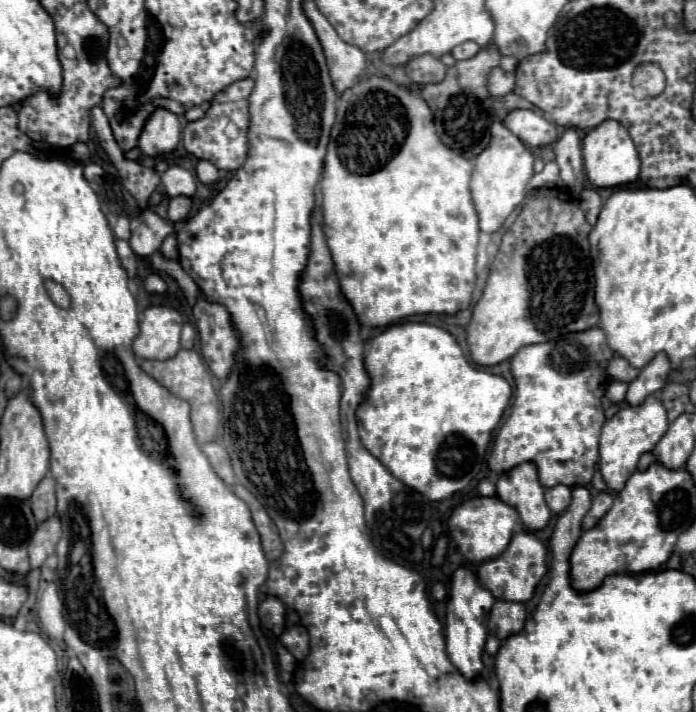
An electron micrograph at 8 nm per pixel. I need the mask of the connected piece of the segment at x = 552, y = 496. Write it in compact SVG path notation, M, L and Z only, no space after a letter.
M554 485L554 487L546 487L544 489L546 495L546 503L550 507L552 513L562 513L572 499L572 487L566 485Z

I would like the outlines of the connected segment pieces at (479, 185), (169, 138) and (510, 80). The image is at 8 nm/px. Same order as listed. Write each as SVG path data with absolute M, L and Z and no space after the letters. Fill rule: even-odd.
M500 119L492 123L492 137L488 147L474 161L474 175L470 183L472 199L480 217L480 231L494 233L502 227L506 217L522 203L526 195L526 185L534 175L534 155L532 151L502 125Z
M158 107L146 121L140 139L138 139L138 149L144 155L156 157L168 151L174 151L180 141L180 121L178 115L172 111Z
M496 67L488 77L488 91L492 93L492 97L504 97L506 93L512 93L514 87L516 87L514 73L506 73L500 67ZM506 83L508 83L508 89L506 89Z

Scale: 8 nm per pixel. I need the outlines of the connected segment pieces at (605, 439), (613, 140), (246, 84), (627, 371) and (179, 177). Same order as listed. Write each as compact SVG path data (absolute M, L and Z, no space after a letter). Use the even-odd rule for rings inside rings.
M646 397L644 403L638 407L622 407L618 413L614 413L602 427L600 433L600 473L608 485L610 491L624 489L628 477L636 471L638 459L642 453L652 451L654 445L660 441L660 437L668 429L668 417L664 405L654 397Z
M606 119L594 129L590 129L582 139L582 157L584 157L584 169L588 175L588 181L594 187L620 187L634 183L640 175L640 159L638 151L626 131L624 125L618 121Z
M250 77L234 81L228 85L228 89L214 95L206 115L194 123L188 123L182 133L182 143L188 153L192 153L196 159L206 159L214 163L218 169L224 171L236 171L244 165L248 159L248 125L250 125L250 113L248 113L248 95L252 93L254 81ZM234 121L234 125L244 125L244 131L238 133L236 139L230 139L226 135L226 127Z
M614 357L614 359L610 361L610 365L608 365L608 375L610 375L610 379L618 379L618 381L630 383L630 381L636 379L638 373L640 373L640 369L632 367L624 357Z
M170 165L162 173L162 185L168 197L178 197L178 195L188 195L192 197L196 193L196 179L192 171L180 167L180 165Z

